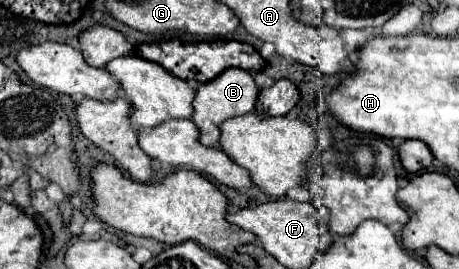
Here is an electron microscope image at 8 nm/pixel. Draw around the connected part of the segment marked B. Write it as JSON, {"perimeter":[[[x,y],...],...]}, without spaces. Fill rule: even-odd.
{"perimeter":[[[226,69],[222,71],[218,77],[214,77],[212,81],[206,81],[202,83],[198,89],[196,89],[196,97],[192,101],[192,107],[194,107],[194,113],[192,113],[192,121],[194,125],[198,127],[200,131],[200,137],[198,141],[202,145],[208,145],[208,147],[214,147],[218,145],[218,125],[224,121],[224,119],[230,119],[232,115],[238,117],[238,115],[246,115],[246,113],[252,113],[254,111],[254,105],[256,105],[256,95],[258,95],[258,87],[252,79],[250,73],[246,73],[244,69]]]}

